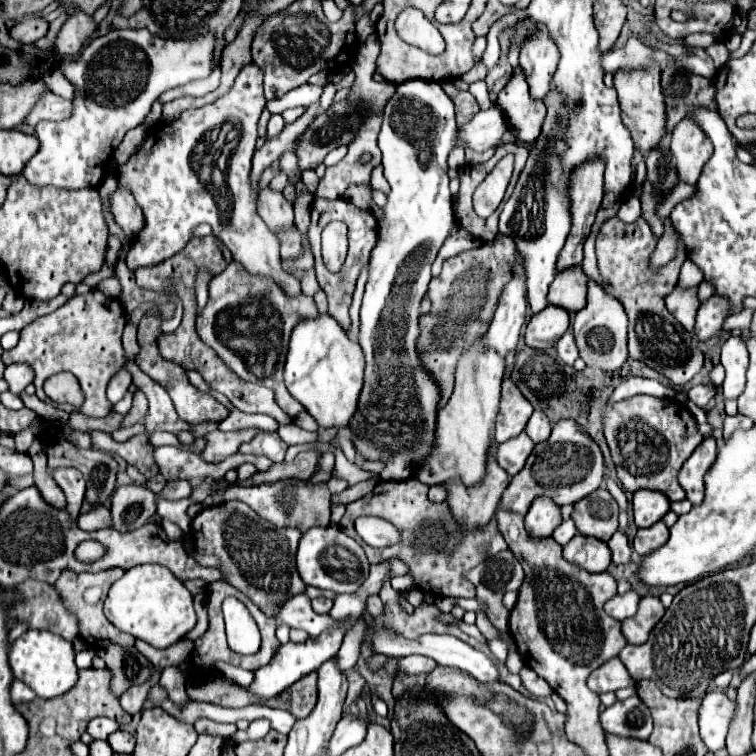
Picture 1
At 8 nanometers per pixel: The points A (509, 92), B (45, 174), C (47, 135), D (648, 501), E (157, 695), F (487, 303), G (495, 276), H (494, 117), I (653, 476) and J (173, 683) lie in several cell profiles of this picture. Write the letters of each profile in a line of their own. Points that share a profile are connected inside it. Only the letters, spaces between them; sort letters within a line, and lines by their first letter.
A
B C
D
E
F G
H
I
J

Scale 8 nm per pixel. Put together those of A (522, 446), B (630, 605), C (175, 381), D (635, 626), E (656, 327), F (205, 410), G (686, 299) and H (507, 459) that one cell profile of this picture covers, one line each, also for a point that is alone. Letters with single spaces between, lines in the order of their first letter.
A H
B
C F
D
E
G

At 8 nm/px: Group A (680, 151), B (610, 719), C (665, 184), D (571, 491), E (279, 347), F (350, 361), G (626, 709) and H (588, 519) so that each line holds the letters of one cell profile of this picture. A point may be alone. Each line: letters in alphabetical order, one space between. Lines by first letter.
A
B G
C
D
E
F
H

